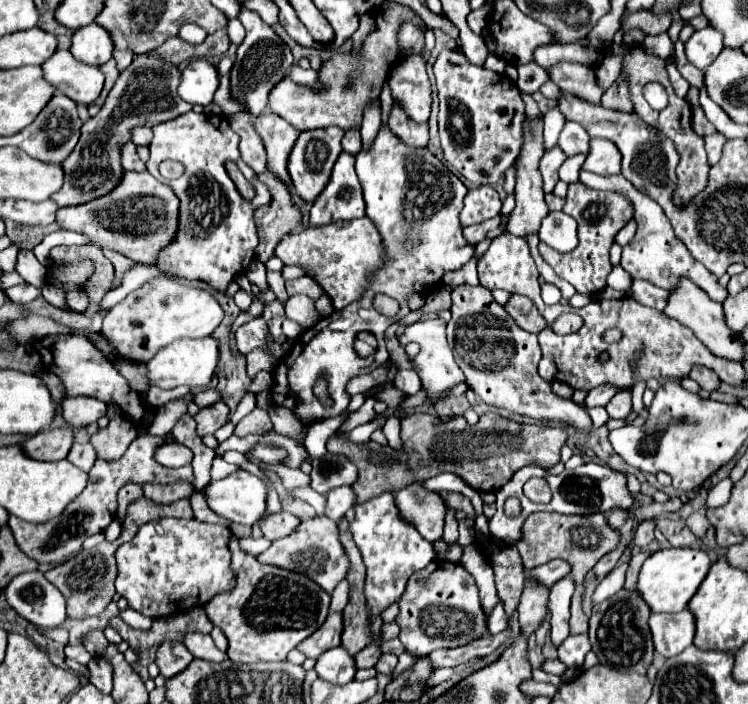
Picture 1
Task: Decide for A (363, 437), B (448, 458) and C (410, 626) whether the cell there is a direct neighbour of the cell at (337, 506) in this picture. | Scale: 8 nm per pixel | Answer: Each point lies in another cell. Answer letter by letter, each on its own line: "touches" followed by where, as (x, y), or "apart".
A: apart
B: touches (355, 494)
C: apart

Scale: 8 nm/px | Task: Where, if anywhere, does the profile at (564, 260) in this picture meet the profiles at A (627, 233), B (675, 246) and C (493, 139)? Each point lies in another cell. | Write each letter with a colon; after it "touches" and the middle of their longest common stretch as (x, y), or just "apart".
A: touches (620, 229)
B: touches (612, 192)
C: apart

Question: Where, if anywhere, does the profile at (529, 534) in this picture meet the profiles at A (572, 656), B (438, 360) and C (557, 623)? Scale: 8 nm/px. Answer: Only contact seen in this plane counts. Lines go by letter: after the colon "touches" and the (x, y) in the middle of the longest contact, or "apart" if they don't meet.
A: touches (578, 634)
B: apart
C: touches (570, 603)

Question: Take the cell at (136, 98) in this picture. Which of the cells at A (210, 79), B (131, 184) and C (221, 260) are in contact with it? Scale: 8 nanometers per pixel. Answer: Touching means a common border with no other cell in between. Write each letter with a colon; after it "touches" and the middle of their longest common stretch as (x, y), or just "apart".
A: touches (178, 93)
B: touches (98, 197)
C: touches (172, 119)

